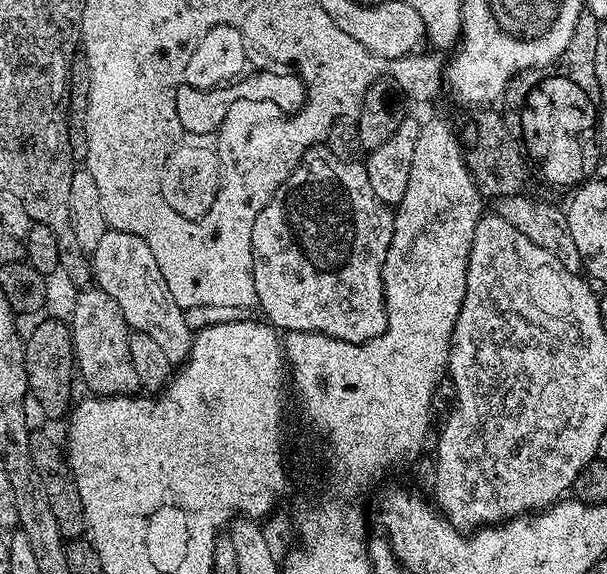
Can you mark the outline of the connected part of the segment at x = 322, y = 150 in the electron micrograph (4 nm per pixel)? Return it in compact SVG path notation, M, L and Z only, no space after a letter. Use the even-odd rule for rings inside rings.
M326 146L306 150L290 178L278 186L262 214L254 218L254 294L259 311L264 311L263 319L271 327L287 333L317 332L355 344L378 338L386 330L384 263L394 234L394 212L374 194L364 164L358 161L338 158Z

